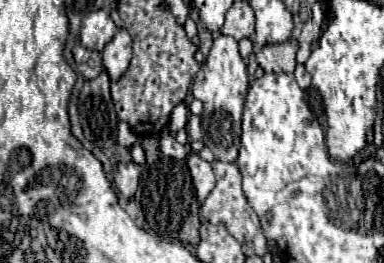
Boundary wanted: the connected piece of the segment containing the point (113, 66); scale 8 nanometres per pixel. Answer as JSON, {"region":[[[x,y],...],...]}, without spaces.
{"region":[[[127,29],[117,31],[113,41],[105,45],[101,57],[103,57],[103,69],[107,71],[109,79],[111,81],[121,79],[123,73],[127,71],[129,59],[131,59],[131,37],[129,37]]]}

